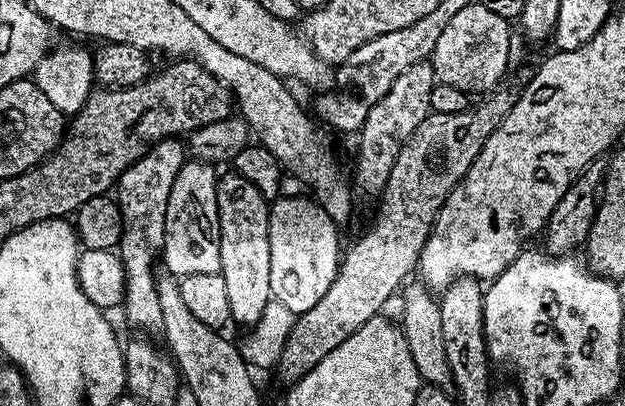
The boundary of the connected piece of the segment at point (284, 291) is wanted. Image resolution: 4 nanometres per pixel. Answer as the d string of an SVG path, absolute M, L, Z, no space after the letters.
M282 195L271 204L268 243L272 243L273 300L284 303L294 314L312 311L324 291L332 287L344 256L344 245L338 242L338 229L317 200Z

